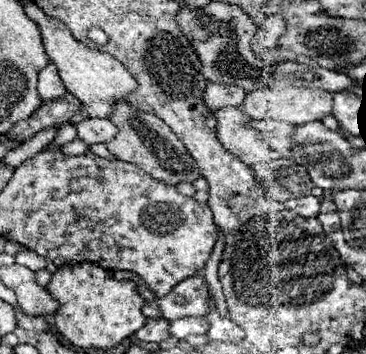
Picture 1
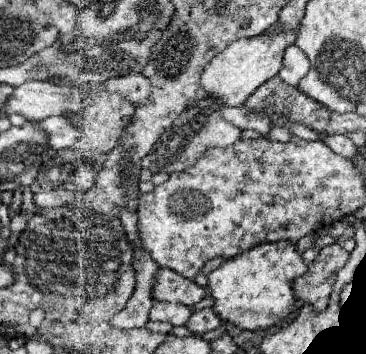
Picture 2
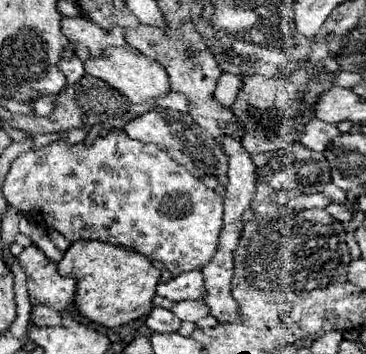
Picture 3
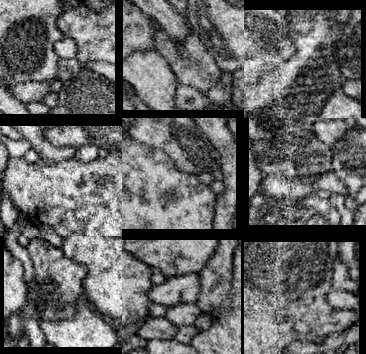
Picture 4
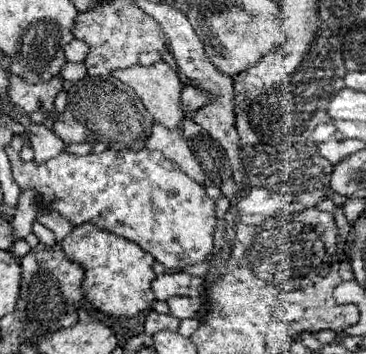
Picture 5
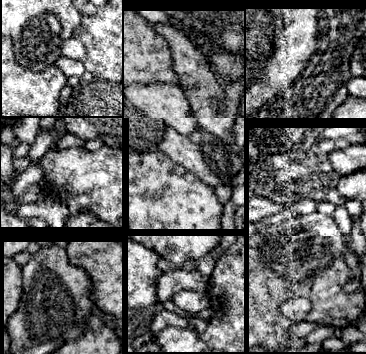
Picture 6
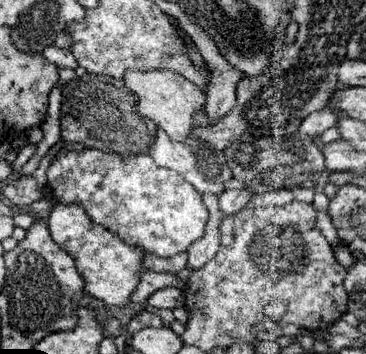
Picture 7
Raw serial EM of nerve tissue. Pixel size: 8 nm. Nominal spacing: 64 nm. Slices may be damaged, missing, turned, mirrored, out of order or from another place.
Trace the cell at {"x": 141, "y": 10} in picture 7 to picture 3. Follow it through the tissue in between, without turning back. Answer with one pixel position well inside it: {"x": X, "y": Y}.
{"x": 89, "y": 39}

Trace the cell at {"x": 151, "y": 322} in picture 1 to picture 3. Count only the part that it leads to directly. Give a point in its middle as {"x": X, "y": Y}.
{"x": 161, "y": 320}

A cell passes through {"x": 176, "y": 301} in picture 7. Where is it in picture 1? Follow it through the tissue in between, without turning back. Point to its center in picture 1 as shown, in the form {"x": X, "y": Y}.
{"x": 181, "y": 329}

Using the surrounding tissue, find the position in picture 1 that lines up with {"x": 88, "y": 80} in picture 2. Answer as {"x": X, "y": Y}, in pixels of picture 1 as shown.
{"x": 257, "y": 89}

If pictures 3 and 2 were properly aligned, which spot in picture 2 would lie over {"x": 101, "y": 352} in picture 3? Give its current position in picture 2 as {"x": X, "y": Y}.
{"x": 264, "y": 352}

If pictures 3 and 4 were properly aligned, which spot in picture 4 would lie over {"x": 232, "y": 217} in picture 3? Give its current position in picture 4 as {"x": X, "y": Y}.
{"x": 224, "y": 206}

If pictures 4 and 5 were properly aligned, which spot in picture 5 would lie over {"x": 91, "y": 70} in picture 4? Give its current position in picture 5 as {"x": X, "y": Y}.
{"x": 98, "y": 74}

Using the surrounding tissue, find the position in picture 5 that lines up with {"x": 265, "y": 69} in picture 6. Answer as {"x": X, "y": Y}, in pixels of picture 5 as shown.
{"x": 263, "y": 57}

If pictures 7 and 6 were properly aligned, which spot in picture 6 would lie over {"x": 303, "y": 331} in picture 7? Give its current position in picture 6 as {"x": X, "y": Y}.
{"x": 324, "y": 328}

